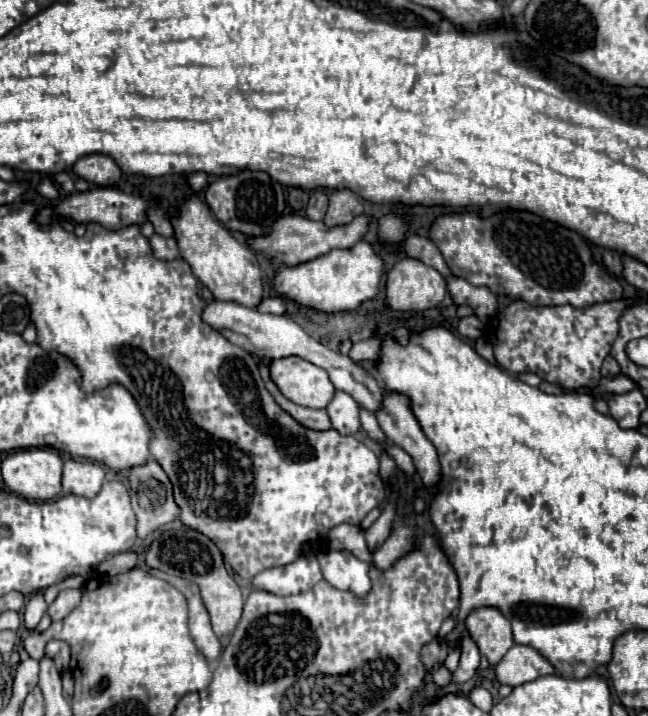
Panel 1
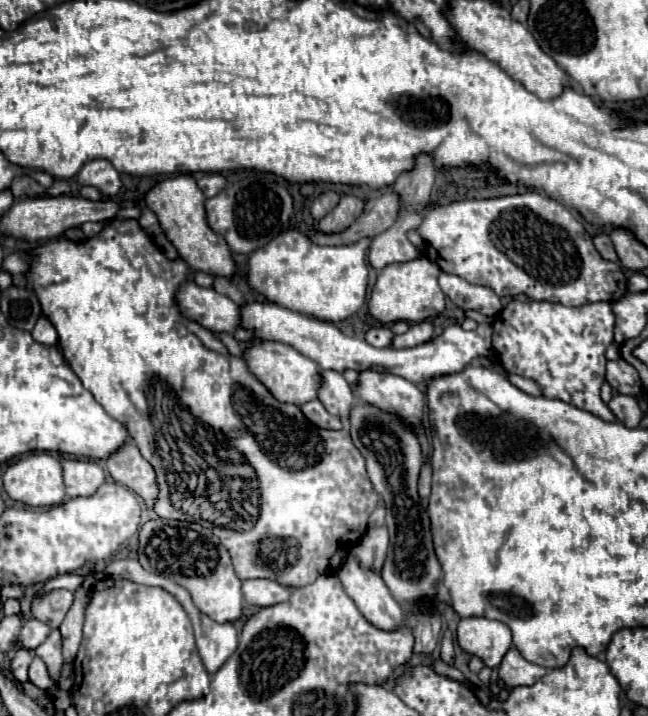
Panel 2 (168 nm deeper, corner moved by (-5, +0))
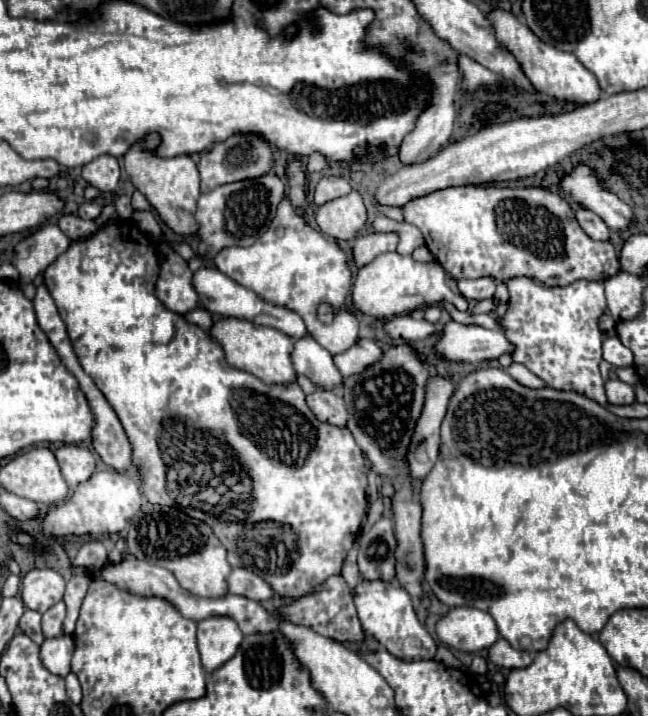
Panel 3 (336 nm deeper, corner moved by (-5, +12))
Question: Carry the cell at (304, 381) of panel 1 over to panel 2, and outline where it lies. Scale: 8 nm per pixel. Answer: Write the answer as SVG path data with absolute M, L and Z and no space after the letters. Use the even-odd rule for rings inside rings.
M259 340L251 348L243 350L243 360L247 362L249 372L253 372L255 378L279 402L291 402L291 404L301 406L301 404L317 398L317 384L321 384L317 364L313 364L313 360L305 360L305 356L301 356L297 350L289 348L289 344Z

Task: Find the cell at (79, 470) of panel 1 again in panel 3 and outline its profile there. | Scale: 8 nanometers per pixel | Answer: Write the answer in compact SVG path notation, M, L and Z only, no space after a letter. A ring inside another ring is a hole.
M75 444L59 446L55 452L55 458L71 490L75 490L79 484L89 480L89 476L95 472L95 466L97 466L95 454L89 448L75 446Z

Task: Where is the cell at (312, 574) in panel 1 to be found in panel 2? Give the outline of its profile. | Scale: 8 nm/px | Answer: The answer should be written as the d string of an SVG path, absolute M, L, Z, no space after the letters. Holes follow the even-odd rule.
M245 580L241 590L245 602L257 608L267 608L285 602L293 592L291 588L285 588L273 580Z

